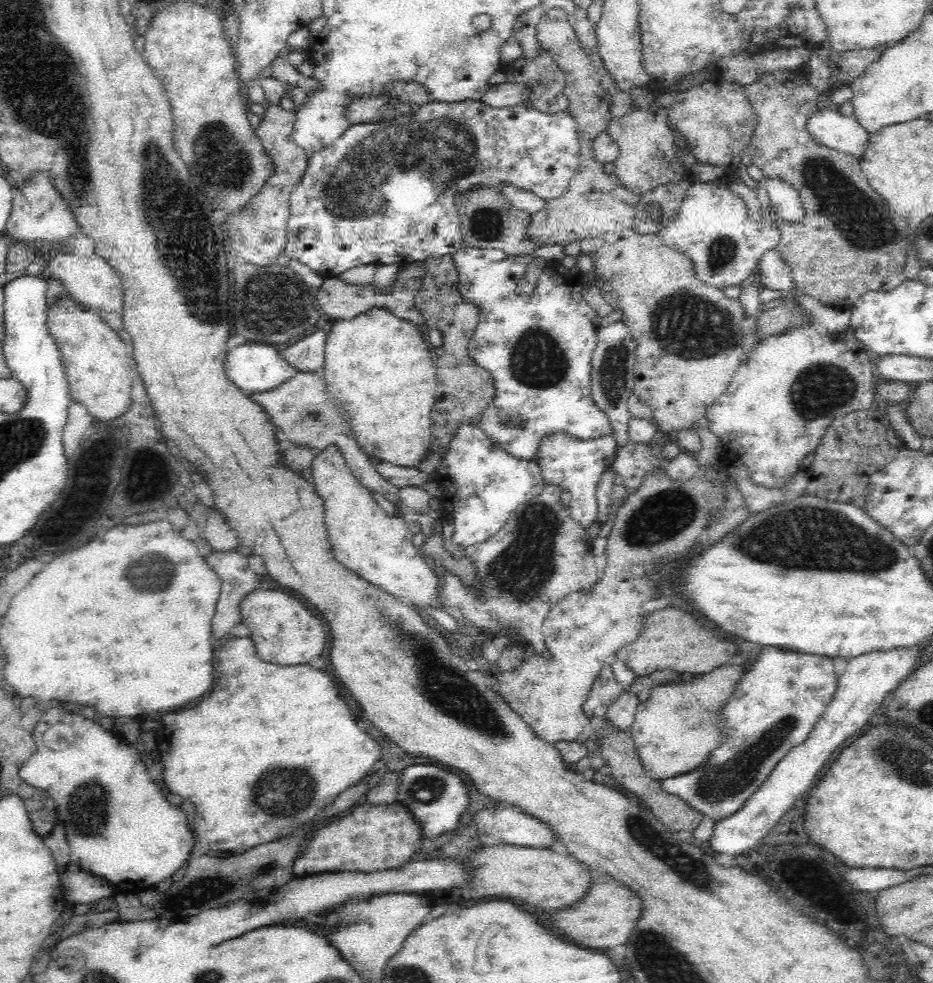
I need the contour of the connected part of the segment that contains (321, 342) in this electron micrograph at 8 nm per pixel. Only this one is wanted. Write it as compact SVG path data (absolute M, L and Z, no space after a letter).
M324 330L313 334L282 350L282 356L298 371L315 371L324 365L327 335Z

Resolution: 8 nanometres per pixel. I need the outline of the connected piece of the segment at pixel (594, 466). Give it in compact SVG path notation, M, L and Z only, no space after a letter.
M611 434L594 441L573 440L569 436L550 436L542 442L540 454L536 456L538 465L542 467L544 486L548 483L560 485L562 490L571 494L569 509L572 518L584 527L590 527L598 519L598 497L596 488L605 468L611 466L618 448L614 436Z

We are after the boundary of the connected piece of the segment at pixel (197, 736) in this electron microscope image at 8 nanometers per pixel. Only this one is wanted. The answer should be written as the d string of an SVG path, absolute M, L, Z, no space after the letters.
M234 637L226 646L220 650L220 666L218 670L224 672L218 676L220 688L212 688L212 692L198 704L198 708L190 708L178 714L168 714L162 718L162 728L156 736L156 740L162 740L162 766L164 766L164 782L170 788L172 794L178 794L182 800L188 800L196 806L194 816L194 830L198 836L198 844L194 848L194 856L208 855L211 857L228 858L238 856L255 848L255 846L268 844L294 834L304 826L313 821L324 806L332 804L344 790L356 786L358 782L367 777L374 763L381 759L380 745L368 734L358 730L358 724L350 716L348 706L338 698L338 692L332 684L332 678L320 670L314 670L312 666L290 666L290 670L280 670L282 666L266 664L256 658L254 643L248 637Z

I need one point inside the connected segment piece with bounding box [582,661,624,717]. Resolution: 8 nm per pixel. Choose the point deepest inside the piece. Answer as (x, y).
(605, 689)

